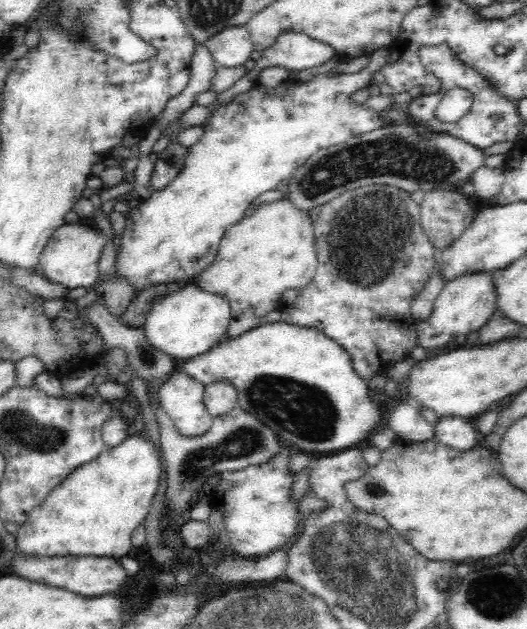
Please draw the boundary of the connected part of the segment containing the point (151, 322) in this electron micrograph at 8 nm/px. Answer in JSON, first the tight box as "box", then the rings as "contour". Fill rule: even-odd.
{"box":[141,284,231,360],"contour":[[[187,284],[157,301],[149,310],[141,328],[153,347],[161,349],[175,360],[189,360],[206,353],[213,345],[225,339],[230,320],[231,309],[227,297],[206,292],[197,284]]]}

